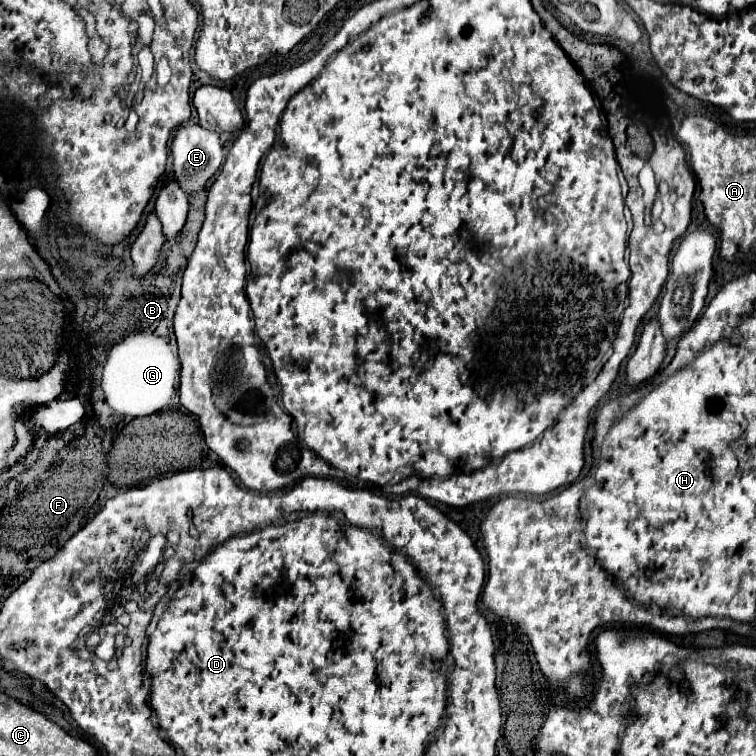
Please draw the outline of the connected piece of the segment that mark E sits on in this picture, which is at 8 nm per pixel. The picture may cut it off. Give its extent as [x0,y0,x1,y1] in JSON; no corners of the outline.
[171,124,223,196]

